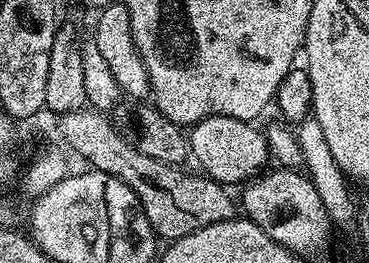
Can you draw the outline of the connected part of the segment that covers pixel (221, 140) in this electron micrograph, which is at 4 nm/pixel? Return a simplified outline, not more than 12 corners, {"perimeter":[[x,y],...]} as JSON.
{"perimeter":[[212,115],[187,134],[216,183],[241,185],[270,166],[266,132]]}

